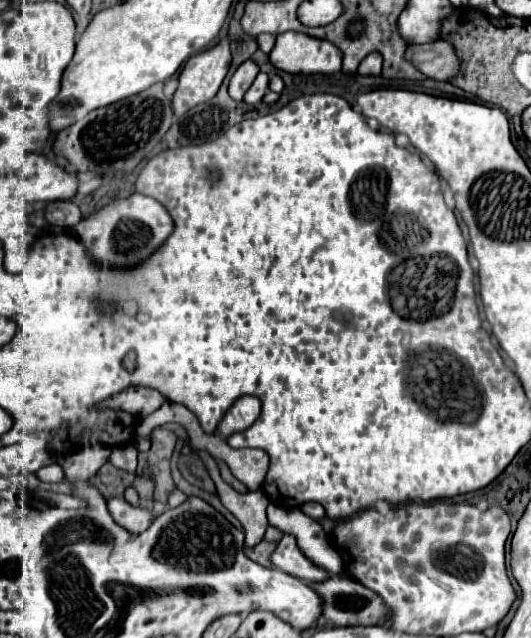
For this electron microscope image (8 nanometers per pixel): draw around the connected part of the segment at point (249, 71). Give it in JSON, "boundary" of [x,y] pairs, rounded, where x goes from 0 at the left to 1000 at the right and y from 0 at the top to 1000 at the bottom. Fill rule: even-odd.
{"boundary":[[[478,94],[456,97],[456,100],[448,103],[448,110],[441,113],[441,119],[433,122],[433,138],[429,138],[433,150],[437,150],[441,157],[456,157],[456,150],[460,150],[463,141],[475,135],[475,129],[478,129],[478,122],[482,122],[486,113],[490,113],[490,107],[486,107],[486,100],[482,100]]]}

